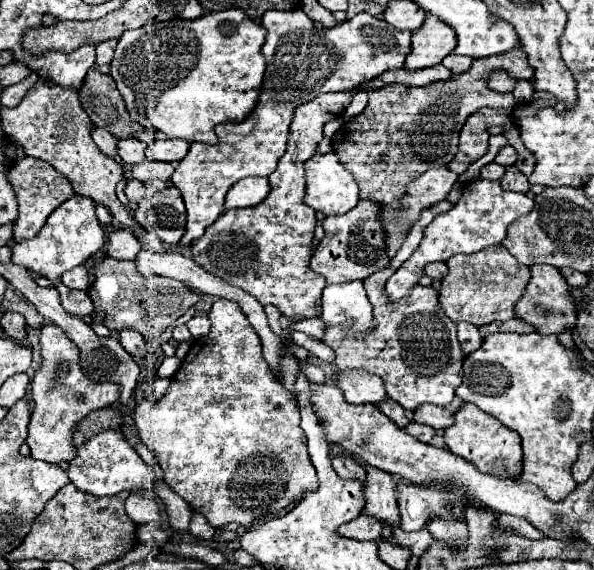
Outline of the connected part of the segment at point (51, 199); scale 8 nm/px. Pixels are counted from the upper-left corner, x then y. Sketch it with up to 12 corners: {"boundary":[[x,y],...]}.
{"boundary":[[43,159],[9,171],[17,193],[15,241],[39,233],[75,195],[69,179]]}

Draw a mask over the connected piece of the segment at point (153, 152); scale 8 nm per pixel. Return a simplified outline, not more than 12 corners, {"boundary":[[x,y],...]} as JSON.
{"boundary":[[155,139],[147,157],[179,163],[189,151],[185,139]]}

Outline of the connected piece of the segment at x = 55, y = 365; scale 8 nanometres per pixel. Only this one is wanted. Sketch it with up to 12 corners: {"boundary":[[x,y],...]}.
{"boundary":[[61,327],[41,329],[31,383],[31,457],[75,455],[75,423],[115,403],[115,383],[91,383]]}

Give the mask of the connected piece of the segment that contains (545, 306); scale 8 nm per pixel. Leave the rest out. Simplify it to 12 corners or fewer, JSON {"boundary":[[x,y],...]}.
{"boundary":[[533,265],[515,315],[545,335],[571,329],[561,271]]}

